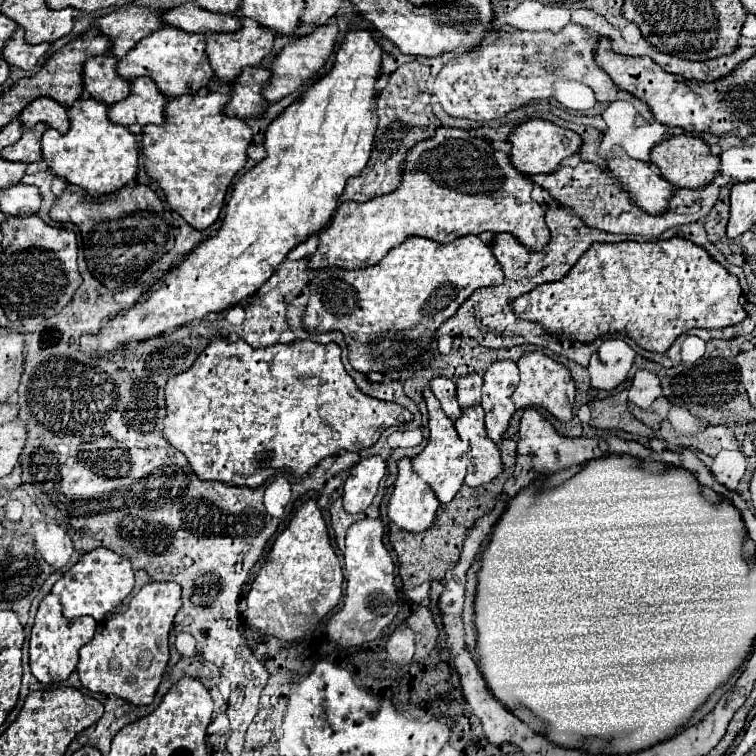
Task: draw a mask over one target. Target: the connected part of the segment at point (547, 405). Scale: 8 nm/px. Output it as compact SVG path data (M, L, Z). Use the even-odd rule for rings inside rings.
M534 351L534 353L524 353L518 359L518 369L520 369L520 385L514 391L514 403L518 409L528 409L528 407L542 407L550 411L556 419L560 421L570 421L572 419L572 407L574 407L574 381L570 377L570 371L566 365L554 361L552 357Z

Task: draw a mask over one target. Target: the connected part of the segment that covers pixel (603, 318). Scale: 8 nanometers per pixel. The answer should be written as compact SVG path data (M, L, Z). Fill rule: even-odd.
M672 237L656 243L592 243L564 279L540 285L520 299L514 299L512 309L518 317L540 323L556 339L592 343L602 335L620 333L634 339L636 345L646 351L666 353L674 339L688 329L722 329L744 321L746 311L740 305L740 295L742 289L738 279L714 261L704 247L684 237Z

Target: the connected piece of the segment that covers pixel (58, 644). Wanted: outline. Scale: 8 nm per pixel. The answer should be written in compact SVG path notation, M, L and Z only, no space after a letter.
M48 593L40 603L40 609L36 613L36 621L32 627L32 635L30 635L30 669L32 669L32 675L44 685L66 681L78 665L80 647L84 647L92 639L94 629L96 629L96 621L92 617L66 619L62 615L60 601L56 599L56 595Z

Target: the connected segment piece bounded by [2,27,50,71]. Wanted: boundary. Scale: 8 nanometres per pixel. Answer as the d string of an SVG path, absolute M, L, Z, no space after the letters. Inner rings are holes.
M18 27L14 31L14 35L6 41L4 49L2 49L2 57L8 65L20 67L24 71L30 71L38 65L38 61L46 55L48 51L48 43L40 43L40 45L28 45L24 41L24 29Z

